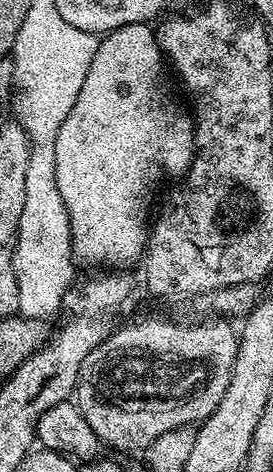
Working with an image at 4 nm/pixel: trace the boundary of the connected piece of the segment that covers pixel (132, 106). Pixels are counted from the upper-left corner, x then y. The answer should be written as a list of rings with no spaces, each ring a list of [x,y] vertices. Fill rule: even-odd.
[[[144,22],[127,24],[118,30],[104,35],[98,41],[95,60],[91,60],[91,68],[87,72],[87,80],[83,80],[83,88],[79,88],[79,96],[75,96],[75,104],[71,112],[67,112],[67,120],[59,128],[55,136],[55,180],[59,184],[59,194],[63,196],[63,204],[67,208],[69,227],[71,228],[71,244],[73,257],[78,263],[86,262],[89,266],[97,266],[100,262],[122,262],[122,267],[129,268],[132,262],[140,263],[145,256],[145,248],[149,244],[149,231],[151,217],[149,218],[149,205],[157,194],[157,185],[164,178],[177,178],[188,174],[189,166],[193,162],[195,153],[195,123],[192,113],[185,110],[173,99],[171,91],[165,87],[165,70],[167,59],[157,43],[157,36],[152,25]]]

